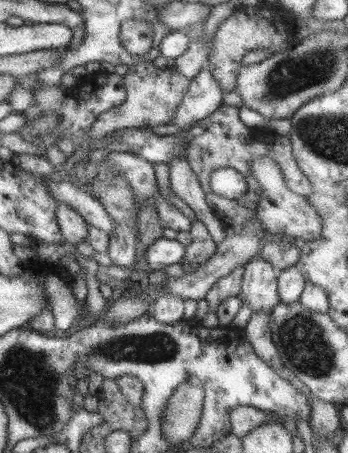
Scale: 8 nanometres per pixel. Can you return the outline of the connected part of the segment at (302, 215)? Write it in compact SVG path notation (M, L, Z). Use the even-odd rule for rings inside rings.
M269 156L258 157L250 165L252 178L264 190L264 195L258 202L258 219L262 227L271 233L295 237L301 243L320 238L323 230L323 219L314 210L308 197L298 195L287 188L281 167L275 159Z

